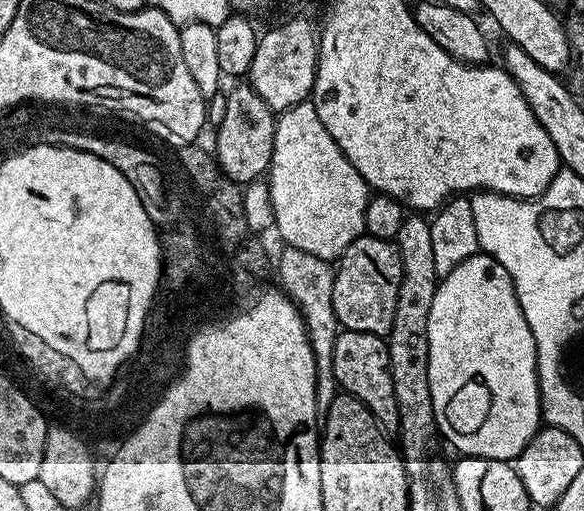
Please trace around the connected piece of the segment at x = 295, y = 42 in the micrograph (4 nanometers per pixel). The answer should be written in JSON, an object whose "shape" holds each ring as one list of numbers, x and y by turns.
{"shape":[[291,18,259,36,257,53,246,72,249,85,272,112,282,112,308,101,319,63,319,30,311,18]]}

